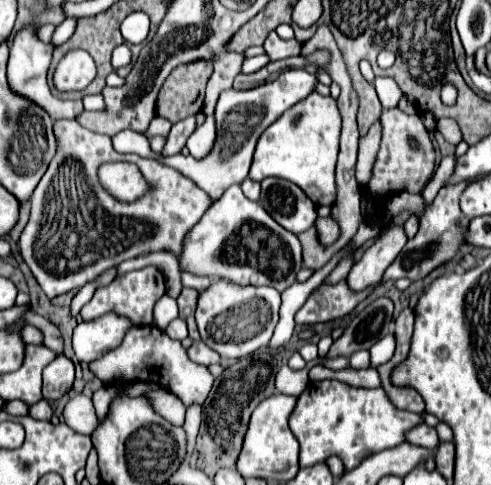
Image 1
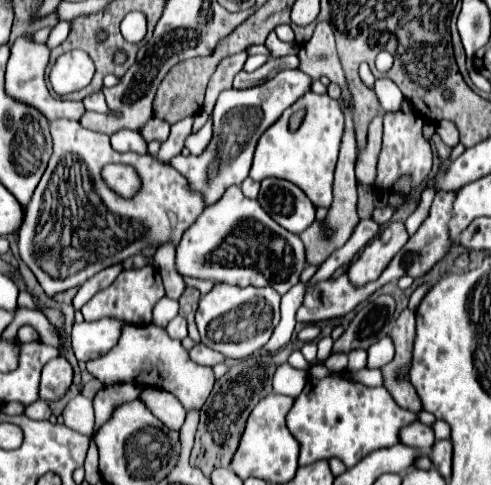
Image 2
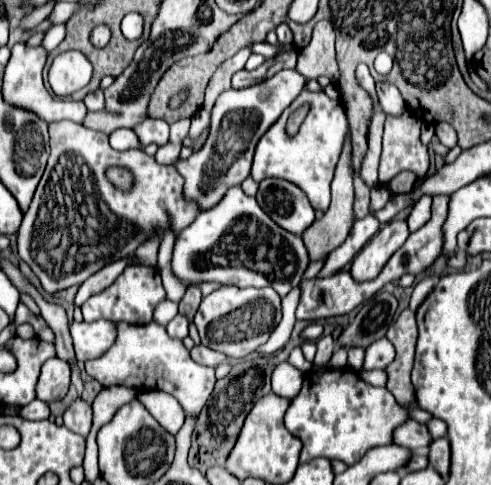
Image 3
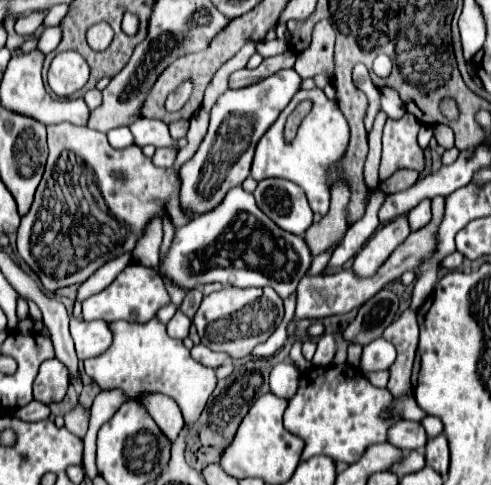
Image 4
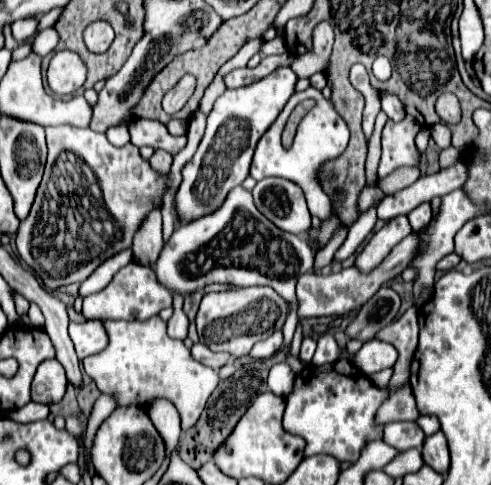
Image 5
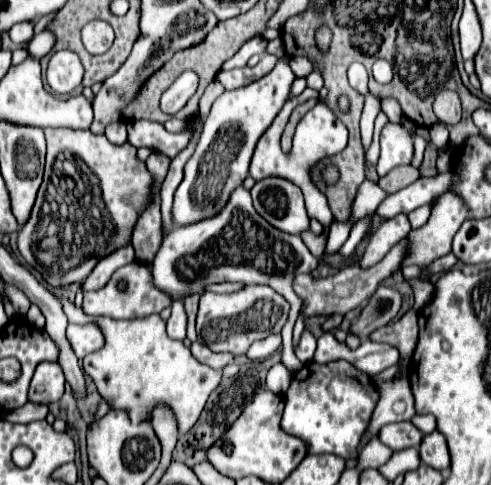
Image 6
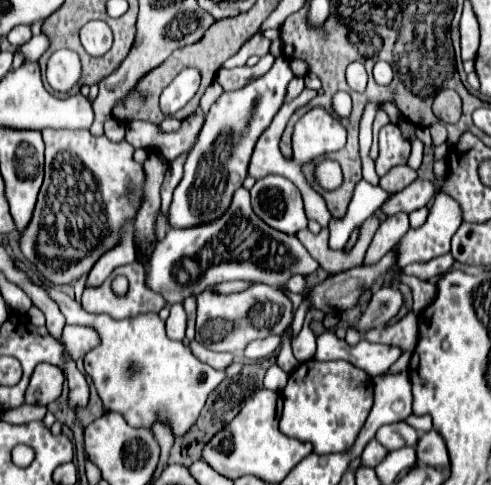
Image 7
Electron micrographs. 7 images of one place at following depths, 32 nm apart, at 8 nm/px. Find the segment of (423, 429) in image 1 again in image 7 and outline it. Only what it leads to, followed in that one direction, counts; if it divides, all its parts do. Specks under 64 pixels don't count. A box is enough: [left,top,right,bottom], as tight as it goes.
[376,422,420,450]

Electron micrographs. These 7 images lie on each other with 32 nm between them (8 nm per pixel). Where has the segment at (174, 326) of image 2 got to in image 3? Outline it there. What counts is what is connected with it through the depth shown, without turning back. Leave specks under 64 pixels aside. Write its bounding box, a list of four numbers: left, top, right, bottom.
[166,316,188,340]

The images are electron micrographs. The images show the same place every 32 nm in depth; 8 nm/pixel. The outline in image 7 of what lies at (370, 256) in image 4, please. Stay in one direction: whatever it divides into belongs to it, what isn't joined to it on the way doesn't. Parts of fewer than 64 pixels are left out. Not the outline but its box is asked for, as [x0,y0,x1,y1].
[364,212,410,266]

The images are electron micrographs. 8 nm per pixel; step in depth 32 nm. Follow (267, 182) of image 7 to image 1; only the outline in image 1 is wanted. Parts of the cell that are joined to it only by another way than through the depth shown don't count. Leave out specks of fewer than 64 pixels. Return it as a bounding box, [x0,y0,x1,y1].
[260,178,318,234]

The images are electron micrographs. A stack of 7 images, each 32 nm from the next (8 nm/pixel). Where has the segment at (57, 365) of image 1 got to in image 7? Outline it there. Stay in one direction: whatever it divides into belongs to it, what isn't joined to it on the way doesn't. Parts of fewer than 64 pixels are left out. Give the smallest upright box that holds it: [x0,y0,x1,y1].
[26,364,64,406]

